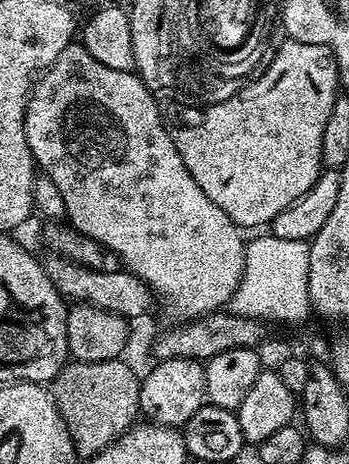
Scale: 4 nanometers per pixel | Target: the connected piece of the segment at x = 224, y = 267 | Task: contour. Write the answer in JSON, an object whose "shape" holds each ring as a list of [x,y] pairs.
{"shape":[[[73,42],[62,50],[58,56],[58,60],[54,60],[48,65],[48,69],[36,79],[32,87],[32,95],[28,97],[28,107],[26,108],[26,116],[24,117],[24,131],[26,132],[26,144],[30,144],[30,152],[32,159],[36,161],[37,167],[50,180],[54,180],[54,185],[58,188],[58,192],[62,192],[62,200],[66,200],[66,218],[73,230],[77,230],[79,234],[84,234],[87,238],[93,238],[98,244],[102,244],[112,254],[115,254],[117,259],[122,263],[123,269],[127,270],[129,274],[136,274],[142,281],[146,283],[149,290],[157,299],[164,301],[164,306],[170,313],[176,317],[176,320],[191,320],[193,318],[200,318],[203,314],[215,314],[223,311],[229,305],[231,297],[234,296],[235,290],[239,286],[239,282],[243,276],[244,266],[244,252],[246,245],[245,231],[241,227],[234,224],[234,220],[230,220],[230,216],[226,216],[226,212],[222,212],[222,208],[218,208],[218,204],[214,204],[214,200],[210,200],[210,196],[206,196],[206,192],[202,192],[202,188],[198,188],[198,184],[194,184],[194,176],[190,176],[190,172],[186,172],[186,164],[182,164],[182,156],[178,156],[178,152],[172,143],[172,137],[168,135],[168,127],[165,119],[160,118],[160,106],[156,103],[157,95],[148,89],[146,83],[139,78],[132,70],[119,70],[118,68],[106,68],[106,64],[98,64],[98,60],[94,60],[94,56],[90,56],[90,52],[78,42]]]}

